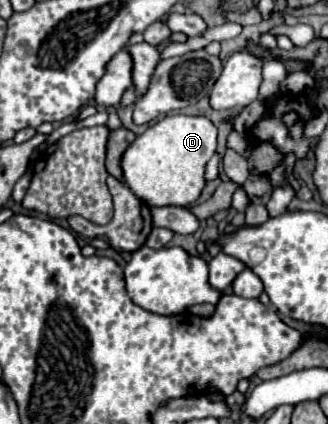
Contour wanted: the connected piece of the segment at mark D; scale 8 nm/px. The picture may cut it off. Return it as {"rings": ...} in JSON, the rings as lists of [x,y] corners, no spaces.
{"rings":[[[165,116],[149,126],[135,142],[125,150],[121,168],[125,176],[125,184],[131,188],[135,196],[145,200],[149,206],[191,206],[201,196],[205,188],[205,166],[207,160],[215,154],[217,148],[217,128],[207,116]]]}

